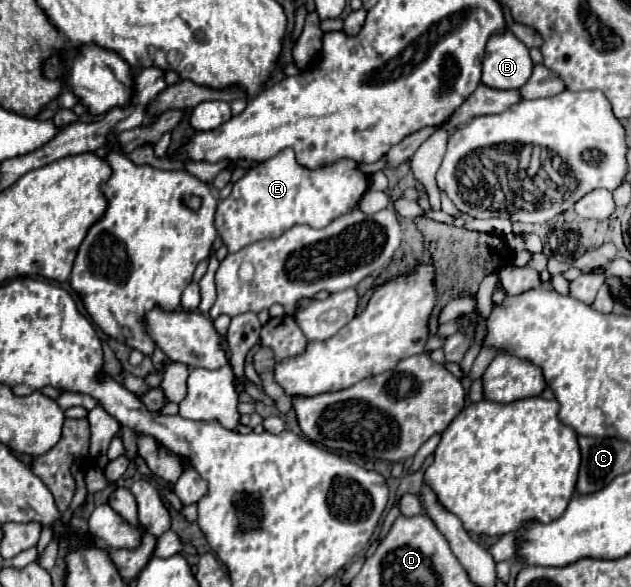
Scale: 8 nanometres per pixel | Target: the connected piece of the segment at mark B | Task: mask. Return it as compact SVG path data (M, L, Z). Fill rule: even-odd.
M512 32L492 36L486 44L482 84L496 90L518 90L530 78L532 68L528 48Z

